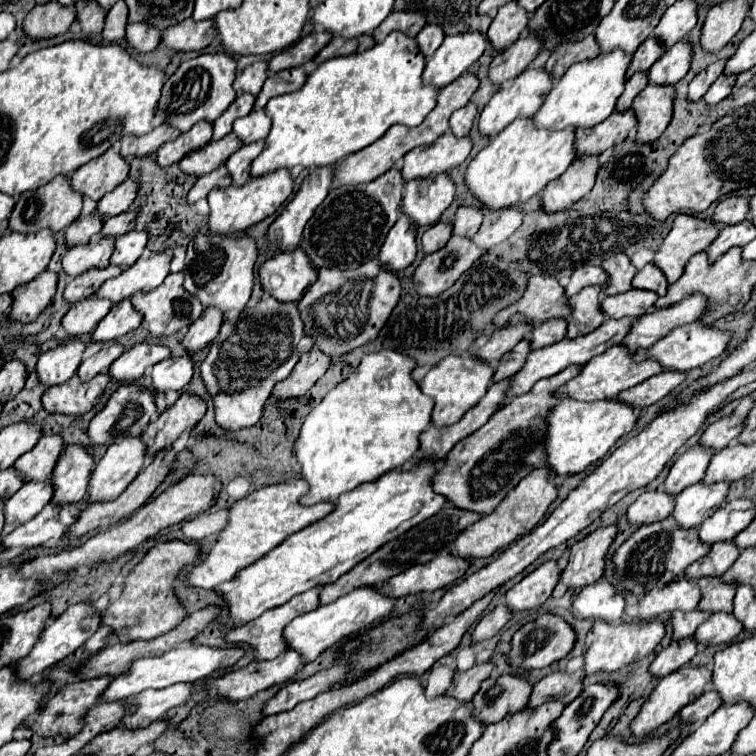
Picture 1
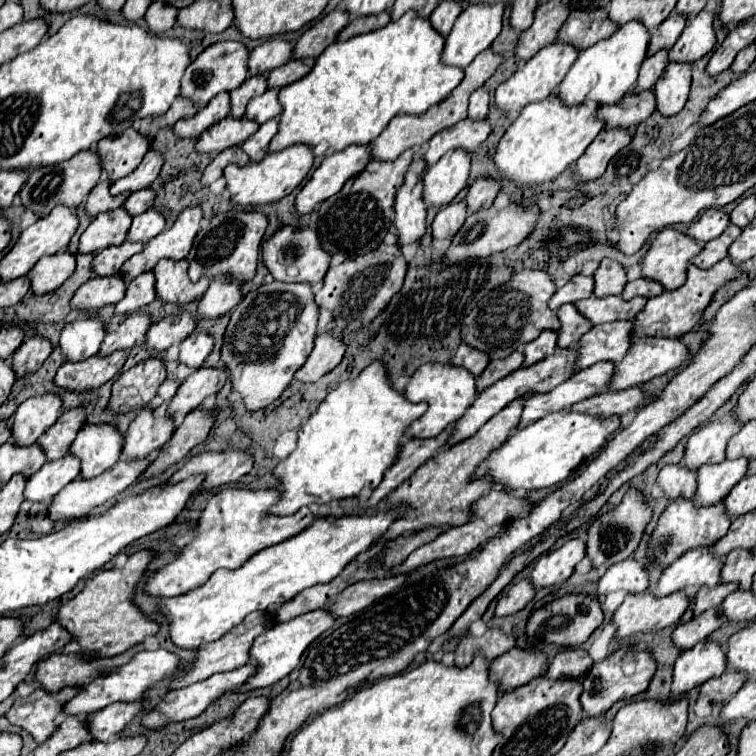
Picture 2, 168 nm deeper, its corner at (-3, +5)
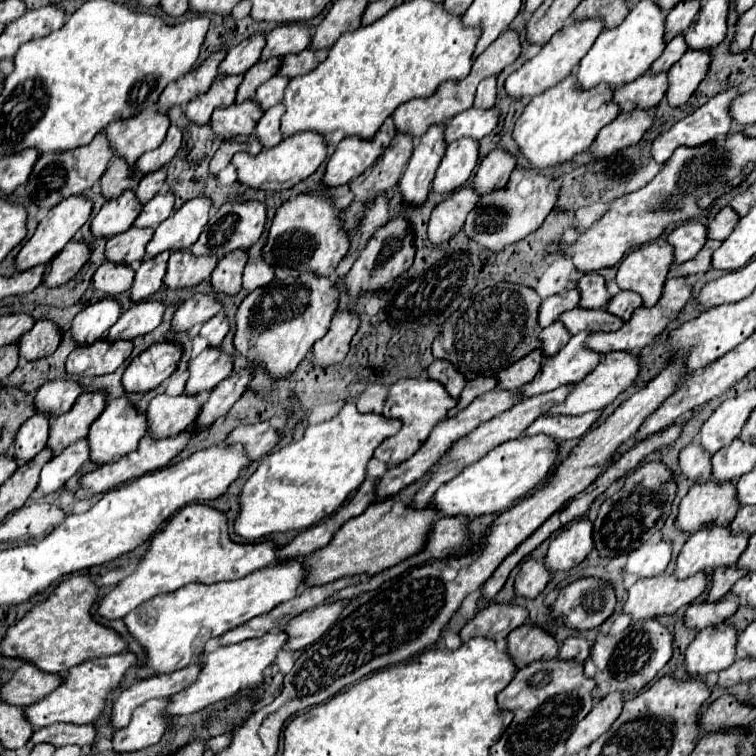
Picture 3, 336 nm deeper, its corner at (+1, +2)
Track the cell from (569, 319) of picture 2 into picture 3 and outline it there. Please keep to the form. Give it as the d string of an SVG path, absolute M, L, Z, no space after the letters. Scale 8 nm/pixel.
M554 321L550 327L546 327L546 329L542 329L540 331L540 351L542 351L542 355L546 355L546 357L550 357L550 355L556 355L566 343L568 343L568 335L566 335L566 329L560 325L562 321Z

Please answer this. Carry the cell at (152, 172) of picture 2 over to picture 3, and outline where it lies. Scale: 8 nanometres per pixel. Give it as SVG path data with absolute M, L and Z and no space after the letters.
M172 125L164 143L158 149L152 149L146 155L142 155L136 161L136 169L142 173L150 173L164 167L176 155L176 151L180 149L180 143L182 143L182 131L176 125Z

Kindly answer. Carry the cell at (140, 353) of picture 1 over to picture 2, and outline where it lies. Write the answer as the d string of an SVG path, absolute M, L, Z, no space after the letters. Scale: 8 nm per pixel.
M182 312L180 316L174 318L164 318L158 324L152 324L146 332L146 340L144 340L144 348L152 350L154 354L168 350L172 344L178 344L182 340L186 340L192 330L194 330L194 320L190 318L188 312Z

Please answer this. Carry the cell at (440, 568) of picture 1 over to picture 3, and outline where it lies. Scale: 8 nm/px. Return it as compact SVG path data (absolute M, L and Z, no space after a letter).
M344 601L338 603L322 603L302 615L294 617L282 631L288 635L284 651L298 651L310 643L314 643L340 615L344 609Z

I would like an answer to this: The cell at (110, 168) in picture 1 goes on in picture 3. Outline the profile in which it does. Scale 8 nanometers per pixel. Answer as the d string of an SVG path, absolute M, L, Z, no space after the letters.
M154 105L152 109L140 111L132 119L120 119L110 123L106 135L116 155L126 157L126 161L134 165L140 155L156 149L164 141L168 127L168 115L158 111L158 105Z

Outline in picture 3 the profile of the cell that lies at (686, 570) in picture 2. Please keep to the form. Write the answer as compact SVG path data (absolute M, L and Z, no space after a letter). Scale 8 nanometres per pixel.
M710 525L696 531L682 547L676 559L676 577L690 577L698 571L714 571L716 567L736 565L742 551L748 547L746 531L732 533L730 527Z

